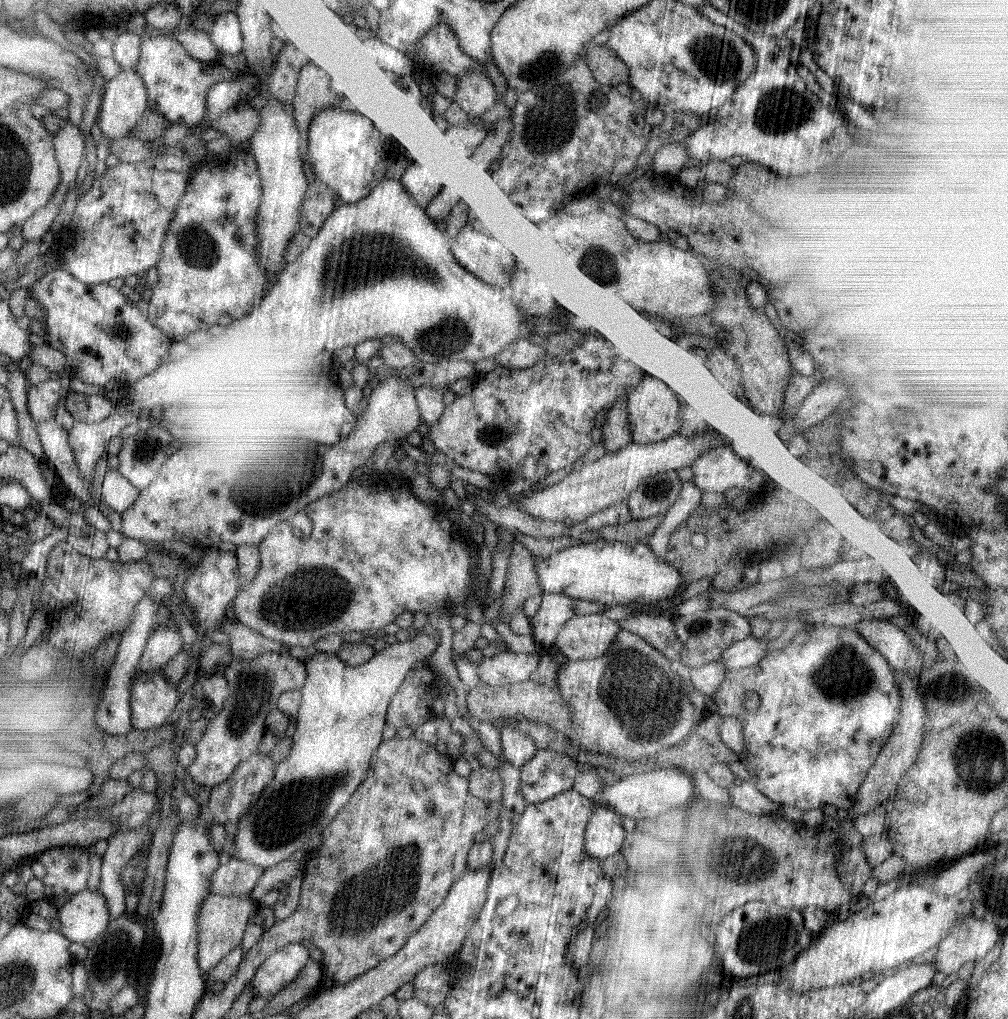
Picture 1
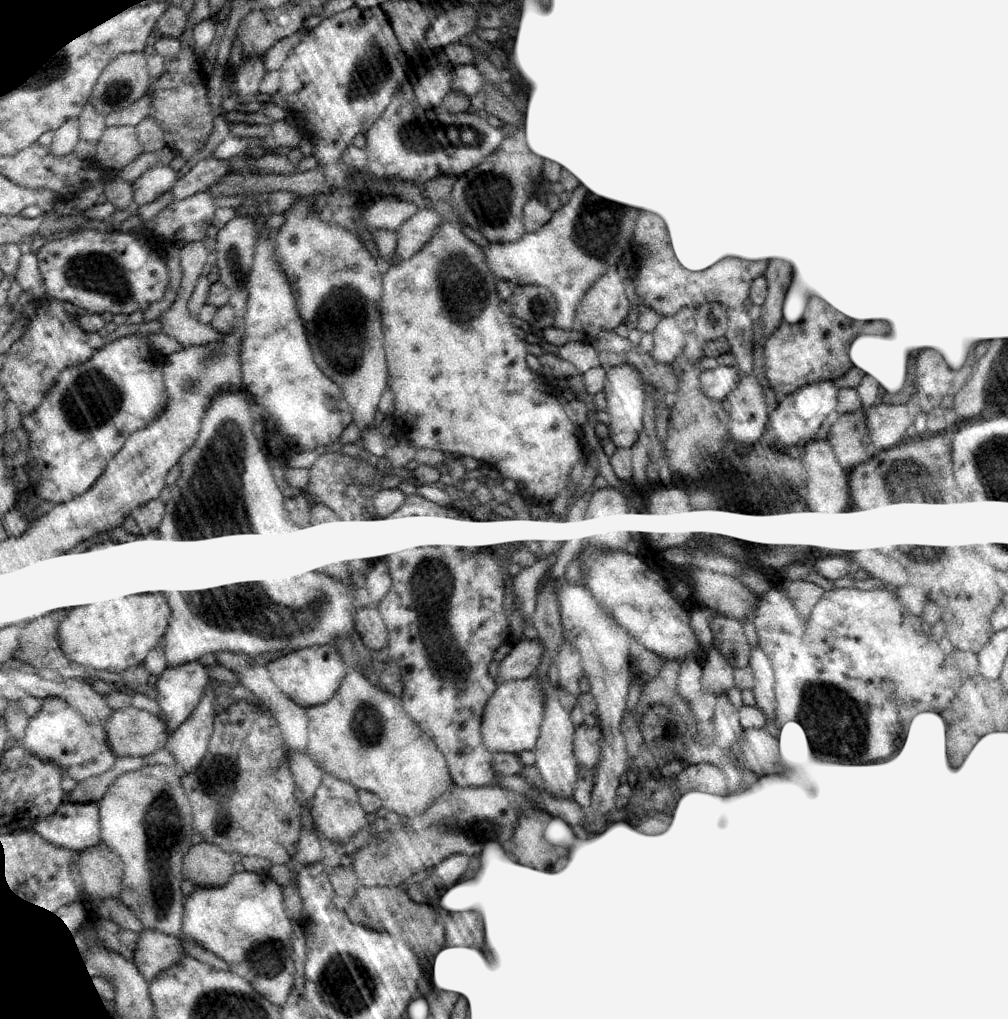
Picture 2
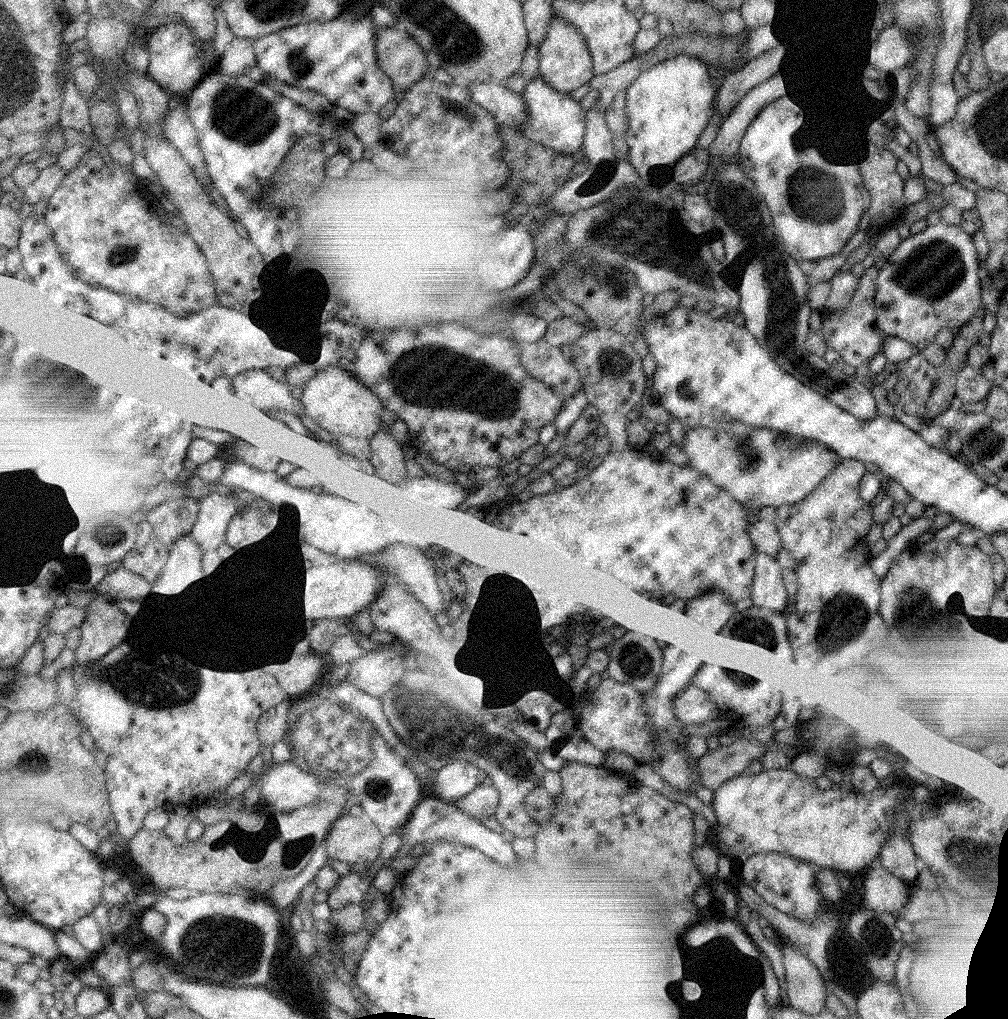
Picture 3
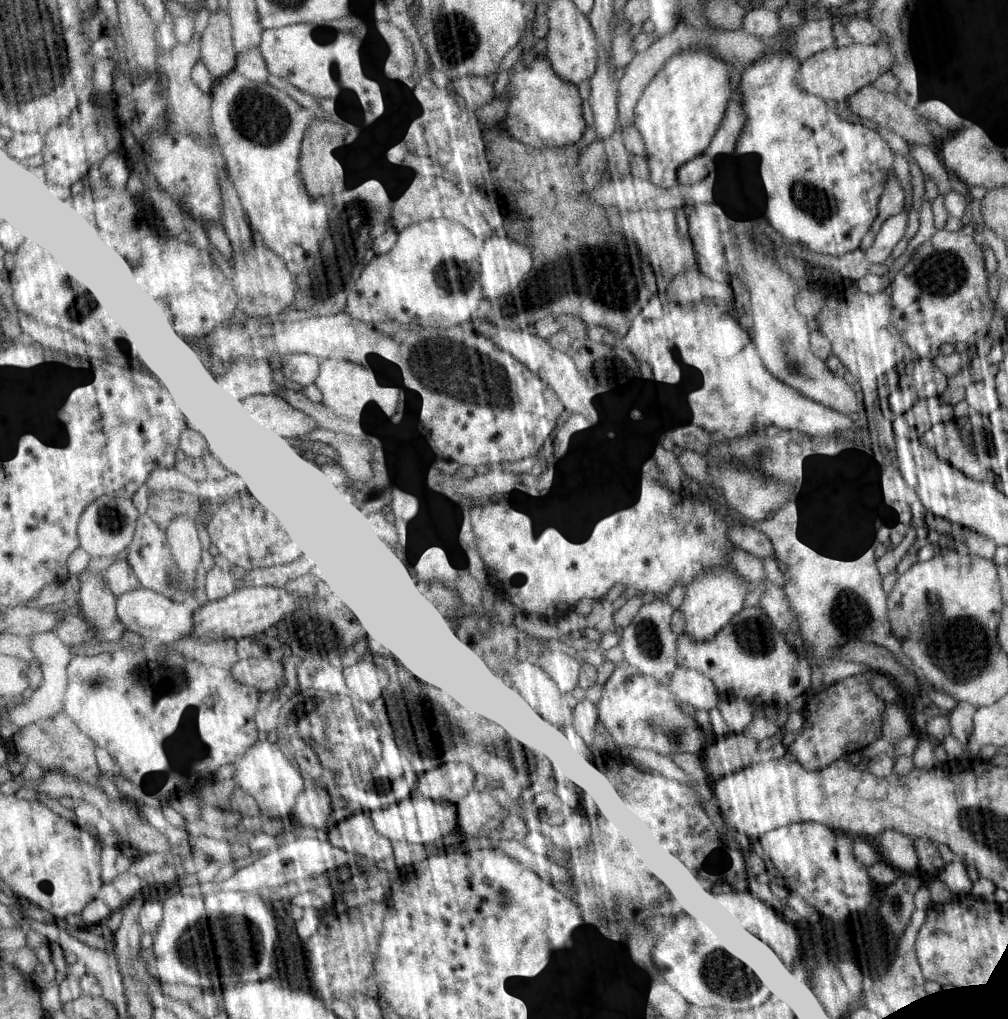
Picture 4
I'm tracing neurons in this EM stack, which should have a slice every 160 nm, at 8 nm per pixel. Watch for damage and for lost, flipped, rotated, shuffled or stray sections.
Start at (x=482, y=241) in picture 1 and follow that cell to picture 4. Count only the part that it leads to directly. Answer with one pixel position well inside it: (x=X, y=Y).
(x=505, y=262)

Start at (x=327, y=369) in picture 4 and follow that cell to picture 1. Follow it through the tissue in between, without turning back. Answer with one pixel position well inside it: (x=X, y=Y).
(x=652, y=409)

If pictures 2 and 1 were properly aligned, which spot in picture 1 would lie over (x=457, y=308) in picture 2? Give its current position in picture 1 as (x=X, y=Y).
(x=318, y=587)

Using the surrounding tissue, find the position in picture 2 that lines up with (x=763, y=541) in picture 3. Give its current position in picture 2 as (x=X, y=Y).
(x=396, y=253)

